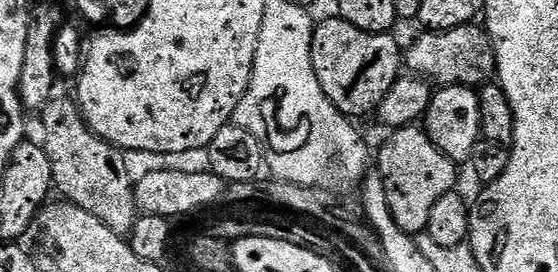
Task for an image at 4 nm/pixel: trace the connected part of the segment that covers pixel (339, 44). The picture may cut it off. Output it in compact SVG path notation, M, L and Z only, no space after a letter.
M333 16L325 22L317 21L312 31L312 63L314 76L318 76L318 84L322 84L322 92L326 92L328 99L334 104L339 114L348 118L359 120L363 114L368 114L377 109L386 92L395 84L402 74L402 46L392 39L391 33L371 34L354 28L345 18Z

